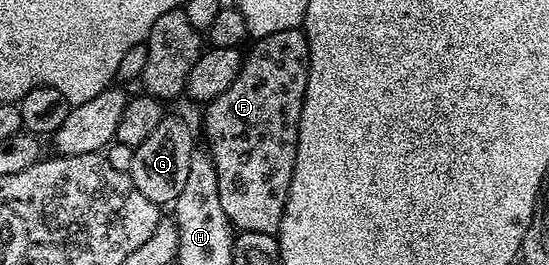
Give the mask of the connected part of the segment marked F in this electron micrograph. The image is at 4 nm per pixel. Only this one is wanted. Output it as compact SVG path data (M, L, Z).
M300 28L290 30L278 30L278 34L261 36L256 44L243 57L240 73L234 82L230 82L227 90L222 90L218 98L208 101L204 112L204 136L208 139L206 151L212 156L214 170L218 176L218 199L222 201L222 210L226 210L226 218L232 223L233 229L240 232L257 232L258 234L270 234L276 236L280 231L282 222L282 210L286 206L286 198L290 190L290 178L294 174L294 158L298 146L298 122L302 118L302 102L306 98L306 82L308 81L308 40Z

